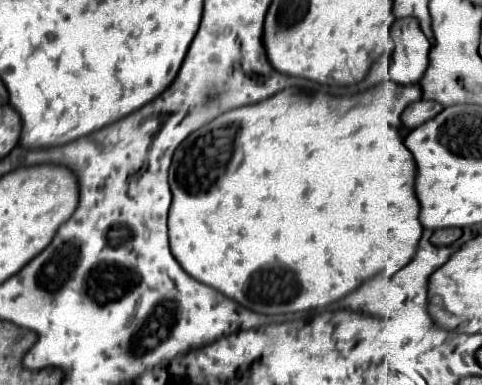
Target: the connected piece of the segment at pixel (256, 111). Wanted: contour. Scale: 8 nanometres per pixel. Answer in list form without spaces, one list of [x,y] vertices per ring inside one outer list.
[[[287,88],[259,104],[235,108],[221,114],[207,126],[193,132],[183,142],[183,146],[177,148],[169,170],[169,184],[173,190],[173,204],[169,210],[171,252],[191,278],[219,290],[223,296],[235,300],[243,308],[255,310],[259,314],[293,314],[325,308],[357,290],[365,280],[377,276],[383,270],[383,262],[391,258],[395,248],[399,248],[399,252],[401,248],[403,252],[409,252],[411,262],[423,232],[413,182],[415,182],[415,162],[411,152],[403,144],[401,132],[389,126],[387,122],[375,122],[373,118],[367,118],[367,114],[363,116],[363,108],[357,106],[357,98],[305,96],[301,92]]]

